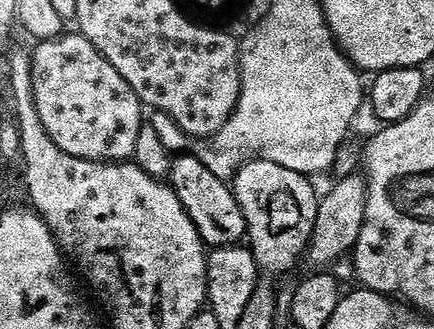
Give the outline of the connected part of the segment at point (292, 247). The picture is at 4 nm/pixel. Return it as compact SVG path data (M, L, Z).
M251 160L249 164L243 164L232 181L236 202L240 202L240 210L244 210L248 248L254 253L255 261L265 275L267 272L270 276L282 276L297 266L301 256L303 259L307 255L320 203L319 193L314 193L310 184L313 183L296 170L276 166L276 162L267 160Z

